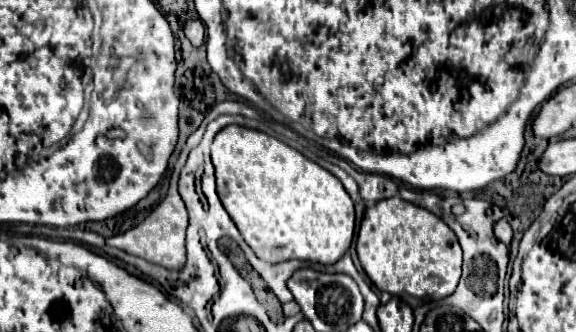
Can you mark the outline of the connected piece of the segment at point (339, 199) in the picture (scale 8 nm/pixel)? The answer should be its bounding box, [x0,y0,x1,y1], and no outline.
[212,125,354,265]

